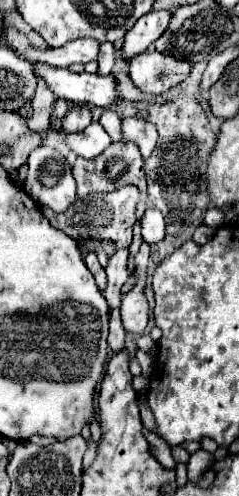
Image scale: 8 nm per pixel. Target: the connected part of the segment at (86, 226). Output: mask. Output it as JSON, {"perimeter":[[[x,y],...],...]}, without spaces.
{"perimeter":[[[125,186],[125,188],[115,190],[111,194],[93,194],[87,198],[77,198],[77,202],[61,214],[55,214],[49,208],[43,208],[43,214],[51,222],[53,228],[63,230],[65,234],[75,238],[77,242],[87,240],[87,238],[113,240],[117,248],[125,248],[131,244],[131,238],[133,238],[131,228],[135,224],[135,210],[137,210],[139,198],[141,198],[141,192],[137,190],[137,186]]]}

